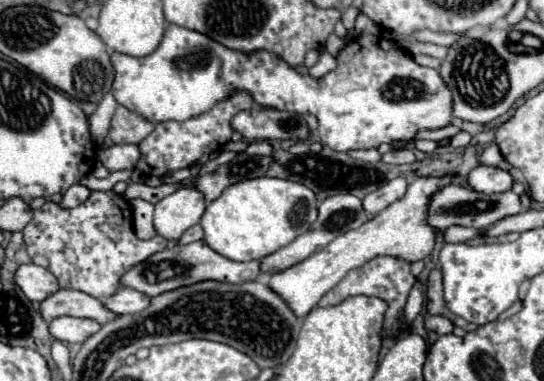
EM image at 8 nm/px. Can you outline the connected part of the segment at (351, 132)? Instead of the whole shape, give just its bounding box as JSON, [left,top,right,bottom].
[112,24,452,152]

